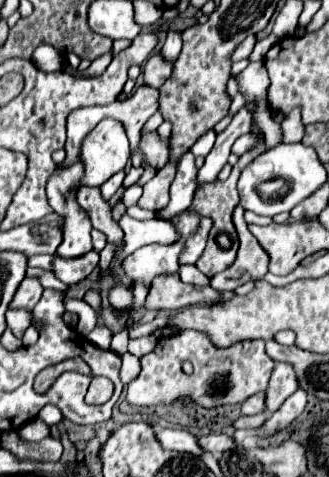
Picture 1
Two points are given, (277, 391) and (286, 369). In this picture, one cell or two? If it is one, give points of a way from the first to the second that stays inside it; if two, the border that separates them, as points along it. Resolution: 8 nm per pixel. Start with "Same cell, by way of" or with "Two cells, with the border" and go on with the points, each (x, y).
Same cell, by way of (274, 378)

